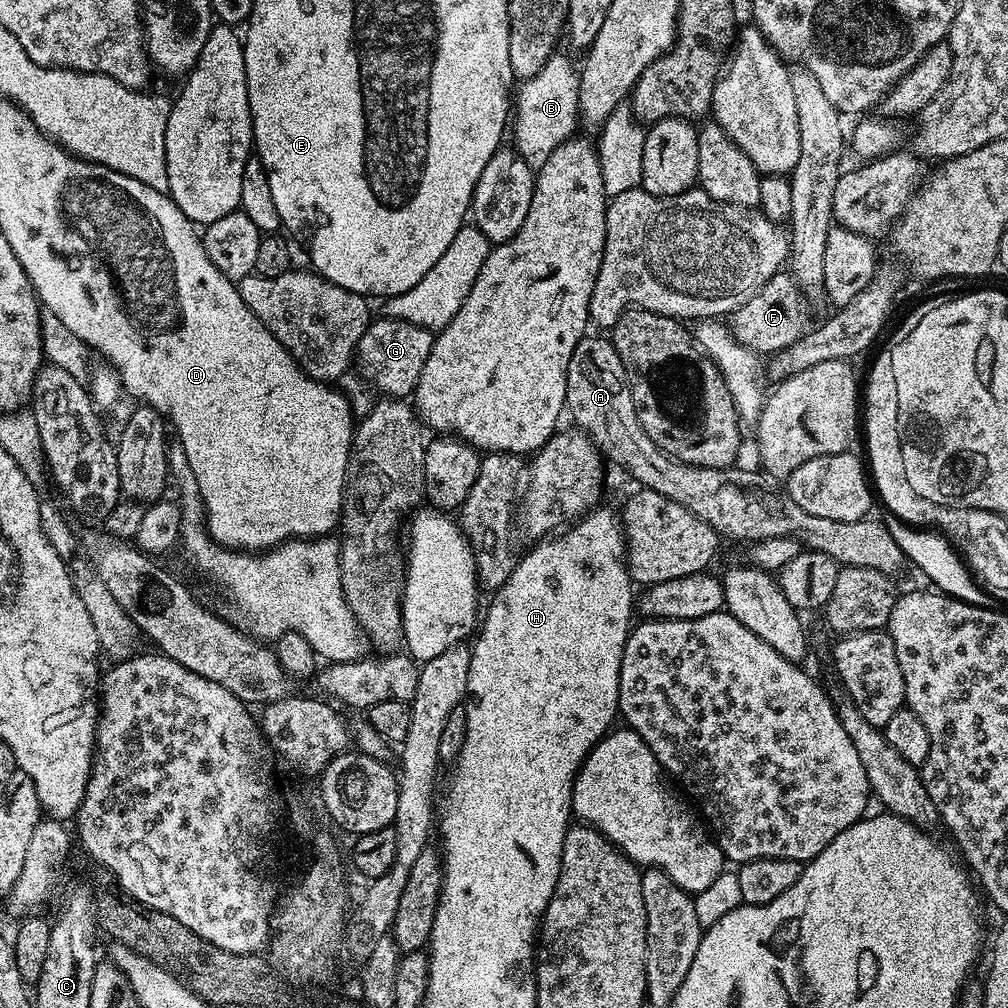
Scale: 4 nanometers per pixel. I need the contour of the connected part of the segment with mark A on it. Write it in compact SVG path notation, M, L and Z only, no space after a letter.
M585 336L574 348L570 366L566 370L567 415L577 429L598 447L607 459L625 468L640 488L649 488L702 518L721 537L755 542L766 538L794 538L805 549L821 552L845 568L878 570L890 577L897 575L906 557L890 530L879 519L865 518L854 522L834 522L834 518L818 518L806 514L798 502L789 498L787 491L775 492L756 481L752 472L741 466L722 468L696 468L667 456L642 430L630 394L628 373L614 350L611 339Z

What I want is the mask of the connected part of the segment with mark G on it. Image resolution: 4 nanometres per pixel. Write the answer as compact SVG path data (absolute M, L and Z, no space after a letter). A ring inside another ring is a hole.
M373 319L362 334L356 347L355 367L377 393L388 398L411 397L418 386L418 378L422 378L426 358L430 358L433 329L419 328L401 320L379 319Z

